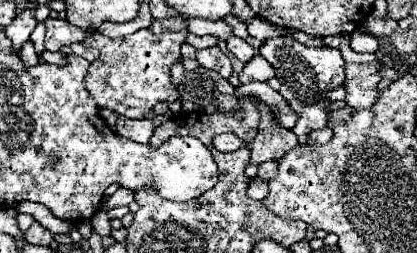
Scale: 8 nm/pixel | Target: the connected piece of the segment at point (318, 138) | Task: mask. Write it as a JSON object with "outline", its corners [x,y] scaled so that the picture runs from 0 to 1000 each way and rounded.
{"outline":[[[779,502],[779,510],[746,518],[746,526],[736,534],[736,557],[741,557],[741,573],[775,573],[775,565],[784,565],[794,542],[799,542],[799,518],[794,518],[789,502]]]}

